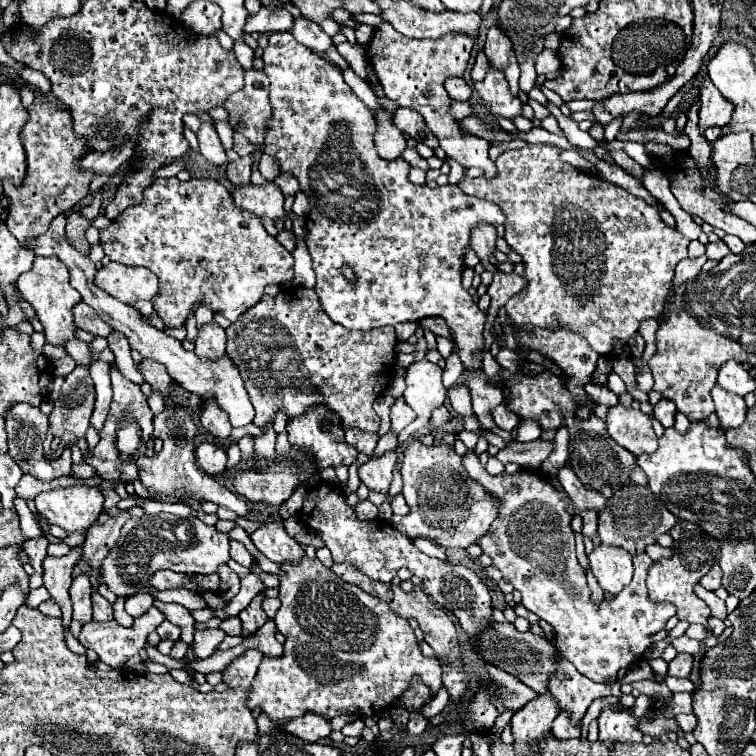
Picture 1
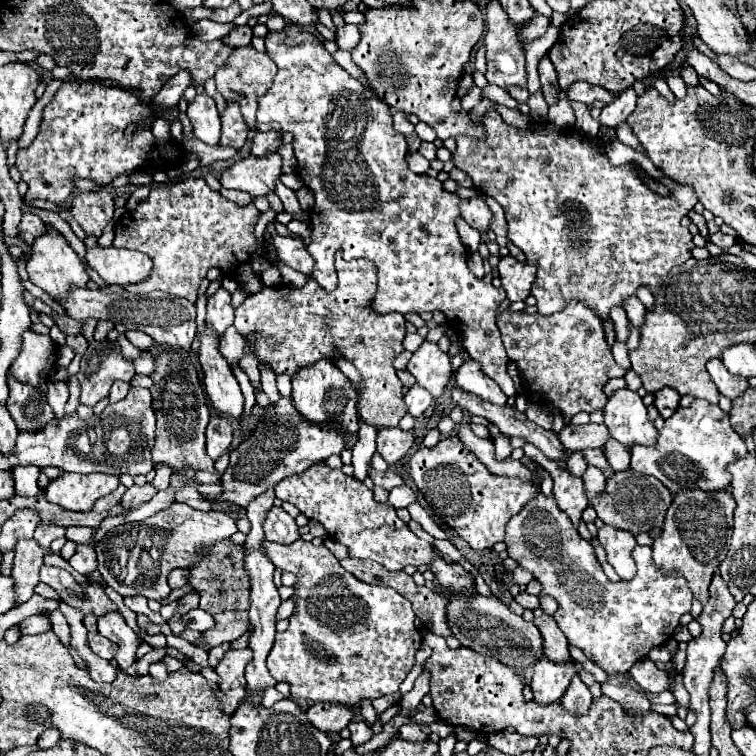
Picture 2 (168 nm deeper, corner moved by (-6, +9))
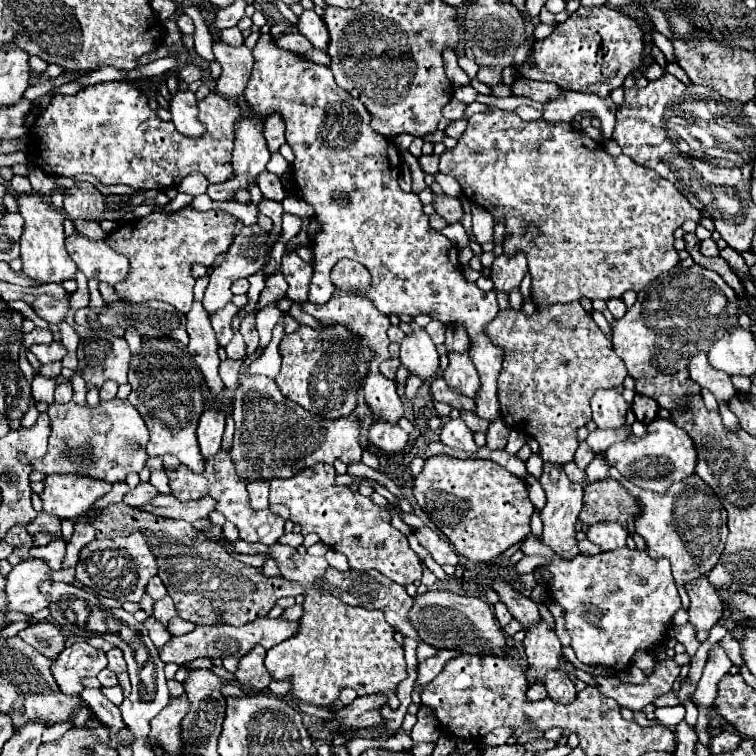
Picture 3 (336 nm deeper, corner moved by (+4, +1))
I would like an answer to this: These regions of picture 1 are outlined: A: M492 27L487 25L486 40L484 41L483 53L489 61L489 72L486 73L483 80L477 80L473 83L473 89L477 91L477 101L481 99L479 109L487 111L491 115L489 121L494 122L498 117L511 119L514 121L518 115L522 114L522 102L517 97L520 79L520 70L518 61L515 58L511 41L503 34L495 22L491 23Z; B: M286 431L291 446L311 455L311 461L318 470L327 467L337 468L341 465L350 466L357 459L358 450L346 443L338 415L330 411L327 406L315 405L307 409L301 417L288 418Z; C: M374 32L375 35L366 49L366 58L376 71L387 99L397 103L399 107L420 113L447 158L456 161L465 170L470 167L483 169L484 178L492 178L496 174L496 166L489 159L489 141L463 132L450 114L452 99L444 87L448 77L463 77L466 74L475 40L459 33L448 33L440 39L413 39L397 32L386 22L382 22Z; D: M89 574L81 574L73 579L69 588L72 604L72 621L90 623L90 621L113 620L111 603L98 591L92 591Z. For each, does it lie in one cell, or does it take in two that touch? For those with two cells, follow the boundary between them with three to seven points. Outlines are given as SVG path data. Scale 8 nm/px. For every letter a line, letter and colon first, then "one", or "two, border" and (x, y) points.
A: two, border (490, 68), (497, 68), (503, 74), (509, 91), (516, 96)
B: one
C: one
D: two, border (92, 591), (91, 616), (93, 619)

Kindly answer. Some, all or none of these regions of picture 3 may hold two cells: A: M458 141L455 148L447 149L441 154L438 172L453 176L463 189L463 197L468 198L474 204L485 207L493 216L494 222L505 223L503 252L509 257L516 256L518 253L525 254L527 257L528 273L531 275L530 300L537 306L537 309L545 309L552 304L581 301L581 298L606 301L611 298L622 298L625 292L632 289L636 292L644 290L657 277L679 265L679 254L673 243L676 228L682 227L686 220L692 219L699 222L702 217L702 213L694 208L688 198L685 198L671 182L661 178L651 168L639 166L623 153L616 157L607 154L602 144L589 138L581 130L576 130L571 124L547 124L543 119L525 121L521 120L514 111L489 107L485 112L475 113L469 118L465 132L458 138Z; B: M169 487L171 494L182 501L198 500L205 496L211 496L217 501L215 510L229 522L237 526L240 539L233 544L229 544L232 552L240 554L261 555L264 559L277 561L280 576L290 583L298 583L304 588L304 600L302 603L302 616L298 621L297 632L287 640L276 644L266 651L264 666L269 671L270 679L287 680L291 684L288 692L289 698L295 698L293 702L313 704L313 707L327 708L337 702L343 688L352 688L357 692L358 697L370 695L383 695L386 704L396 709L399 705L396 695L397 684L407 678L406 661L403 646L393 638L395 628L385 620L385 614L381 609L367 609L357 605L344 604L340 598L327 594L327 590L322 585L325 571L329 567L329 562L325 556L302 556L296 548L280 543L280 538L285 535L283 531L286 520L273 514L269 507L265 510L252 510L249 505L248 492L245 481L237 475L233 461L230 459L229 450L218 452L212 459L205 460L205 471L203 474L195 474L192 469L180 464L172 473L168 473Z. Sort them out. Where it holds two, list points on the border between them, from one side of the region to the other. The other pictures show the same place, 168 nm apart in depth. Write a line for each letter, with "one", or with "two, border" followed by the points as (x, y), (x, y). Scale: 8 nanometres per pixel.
A: one
B: two, border (240, 539), (251, 542), (260, 541), (267, 545), (279, 543)

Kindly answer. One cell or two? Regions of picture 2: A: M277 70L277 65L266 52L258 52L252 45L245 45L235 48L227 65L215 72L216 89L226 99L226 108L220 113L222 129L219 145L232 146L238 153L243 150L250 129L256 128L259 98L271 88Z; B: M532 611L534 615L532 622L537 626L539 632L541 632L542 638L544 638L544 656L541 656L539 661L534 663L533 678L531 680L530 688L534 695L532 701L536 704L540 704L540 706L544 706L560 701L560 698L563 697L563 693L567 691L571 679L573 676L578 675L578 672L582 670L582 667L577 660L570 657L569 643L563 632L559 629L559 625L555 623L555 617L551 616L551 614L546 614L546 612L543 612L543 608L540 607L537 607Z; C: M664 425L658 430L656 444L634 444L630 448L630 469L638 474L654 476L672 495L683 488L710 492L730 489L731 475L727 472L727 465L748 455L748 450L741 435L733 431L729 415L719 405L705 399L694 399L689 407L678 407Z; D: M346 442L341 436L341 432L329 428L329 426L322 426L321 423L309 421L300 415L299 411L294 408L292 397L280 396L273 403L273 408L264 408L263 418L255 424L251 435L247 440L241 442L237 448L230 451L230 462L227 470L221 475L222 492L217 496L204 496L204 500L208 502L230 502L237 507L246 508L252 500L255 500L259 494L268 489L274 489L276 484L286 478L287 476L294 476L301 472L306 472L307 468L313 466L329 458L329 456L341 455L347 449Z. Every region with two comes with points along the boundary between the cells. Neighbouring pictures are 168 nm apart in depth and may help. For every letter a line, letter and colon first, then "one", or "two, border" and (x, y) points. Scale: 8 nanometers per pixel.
A: two, border (226, 99), (232, 99), (239, 106), (240, 113), (249, 129)
B: two, border (544, 655), (558, 663), (569, 657)
C: one
D: one

